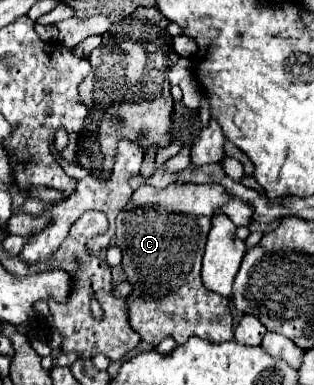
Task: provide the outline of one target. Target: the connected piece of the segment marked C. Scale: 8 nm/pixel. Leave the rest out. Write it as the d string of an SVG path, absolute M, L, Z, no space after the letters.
M173 182L167 188L153 188L149 184L141 184L125 210L121 212L121 220L117 220L117 246L123 252L123 268L125 276L133 286L133 292L127 296L127 316L131 328L141 336L149 346L159 346L167 336L173 336L177 344L183 344L189 336L199 336L213 344L223 344L233 340L233 316L229 310L229 300L205 290L201 282L201 258L205 248L205 238L211 228L211 216L223 210L229 218L233 218L235 226L243 226L251 222L251 208L241 200L231 200L227 192L219 184L179 184Z

